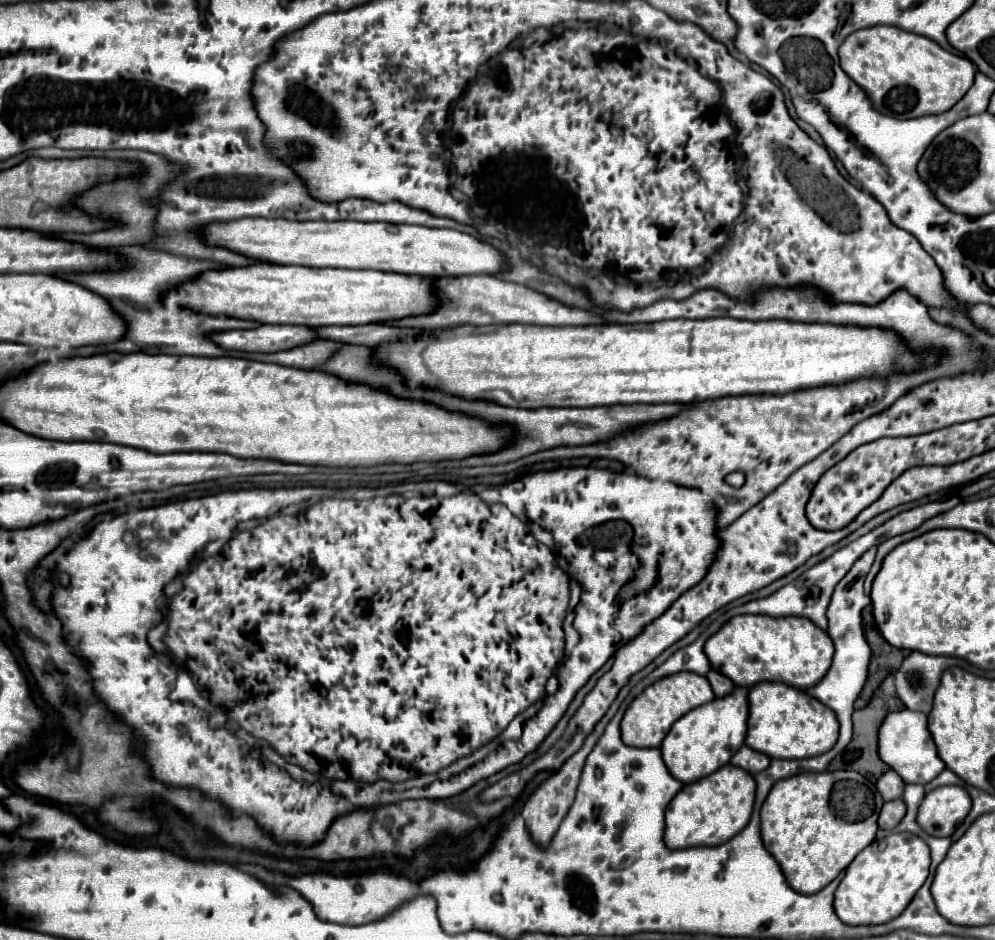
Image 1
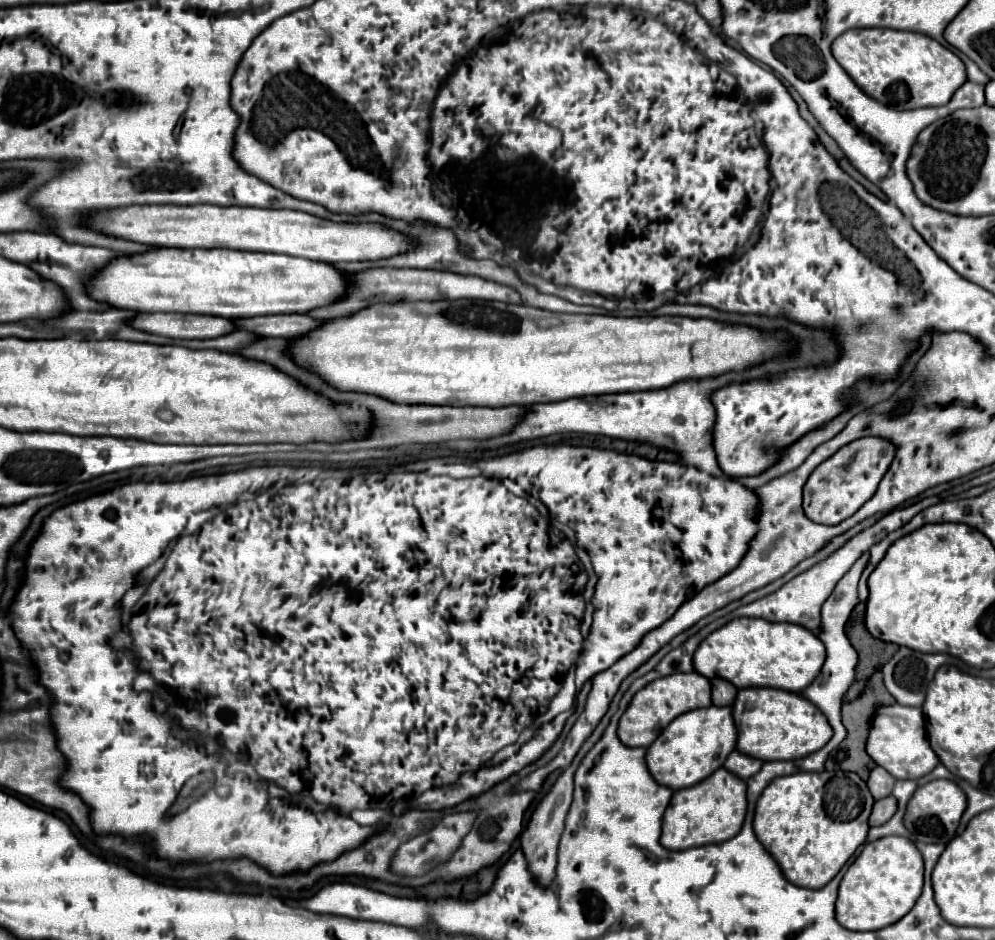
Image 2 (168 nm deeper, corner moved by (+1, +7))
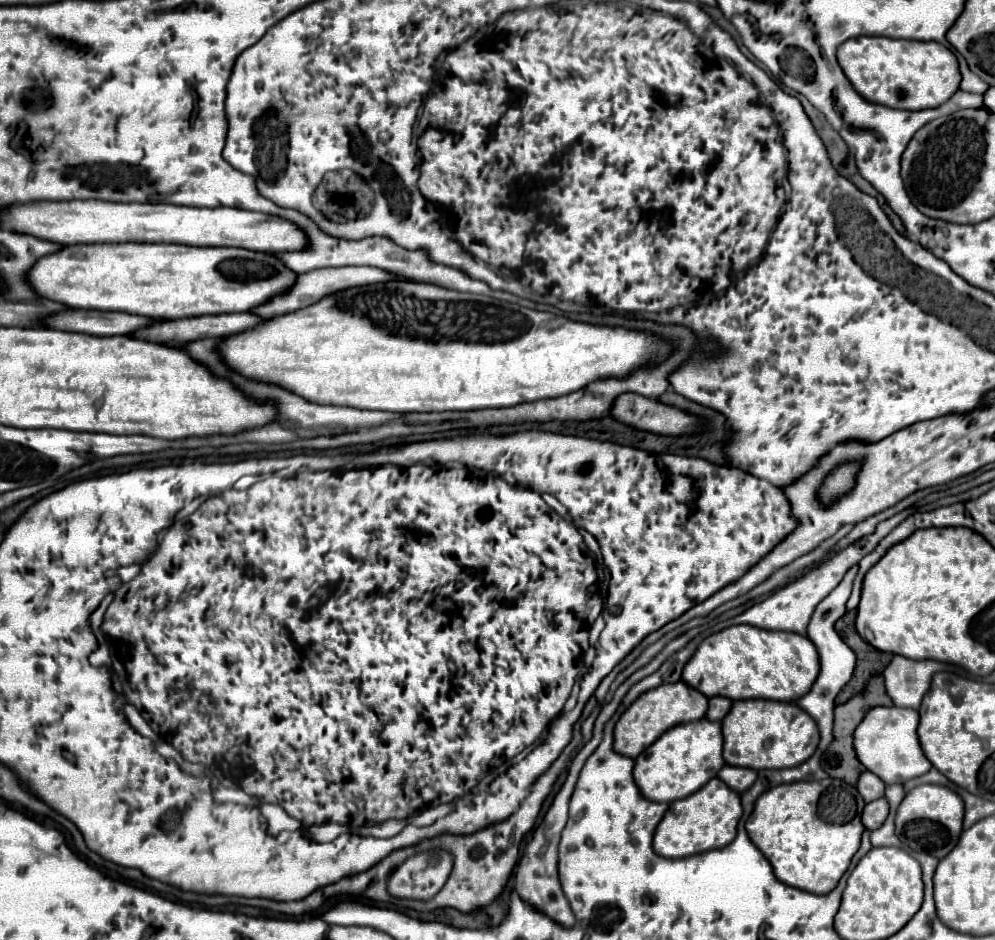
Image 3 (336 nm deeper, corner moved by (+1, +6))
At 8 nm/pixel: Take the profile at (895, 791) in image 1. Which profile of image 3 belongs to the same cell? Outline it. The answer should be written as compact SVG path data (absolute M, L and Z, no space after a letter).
M862 772L856 782L856 788L858 788L858 794L864 798L864 802L872 802L872 800L878 800L884 796L886 786L876 774Z

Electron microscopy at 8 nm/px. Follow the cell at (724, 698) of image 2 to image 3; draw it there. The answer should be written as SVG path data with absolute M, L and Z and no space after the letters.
M710 698L710 706L708 706L708 712L706 712L706 718L712 720L712 722L722 722L722 718L728 714L732 702L728 698Z

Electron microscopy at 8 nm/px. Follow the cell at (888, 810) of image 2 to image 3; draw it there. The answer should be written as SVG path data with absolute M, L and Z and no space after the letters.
M880 798L880 800L874 800L870 804L864 806L864 812L862 812L862 824L868 828L868 830L876 830L882 826L882 822L886 820L888 816L888 802L886 798Z

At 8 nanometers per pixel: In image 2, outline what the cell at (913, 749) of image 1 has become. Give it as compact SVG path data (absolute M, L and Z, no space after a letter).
M898 703L876 709L866 751L878 765L882 765L896 779L920 779L938 765L938 757L934 755L928 743L924 713L918 707L906 707Z

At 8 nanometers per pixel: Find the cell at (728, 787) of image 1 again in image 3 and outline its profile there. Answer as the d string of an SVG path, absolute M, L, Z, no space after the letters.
M712 778L704 788L688 798L672 802L654 834L654 852L664 858L688 858L706 850L728 846L736 838L736 826L742 816L740 796L730 792L722 780Z

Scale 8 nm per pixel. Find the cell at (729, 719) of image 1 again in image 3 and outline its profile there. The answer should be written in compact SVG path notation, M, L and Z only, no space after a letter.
M706 718L686 722L664 732L634 760L634 782L642 796L652 802L674 802L694 794L722 768L722 726Z

